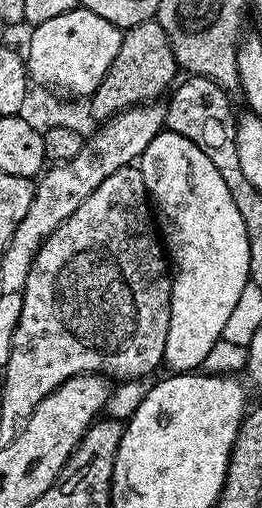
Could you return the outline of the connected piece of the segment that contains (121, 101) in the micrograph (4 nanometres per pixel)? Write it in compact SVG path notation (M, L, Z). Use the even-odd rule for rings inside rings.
M159 21L142 22L130 27L123 35L121 48L102 84L90 95L93 116L98 120L106 120L122 110L128 110L130 106L142 106L145 102L162 99L176 81L175 74L177 75L177 67L173 48Z

